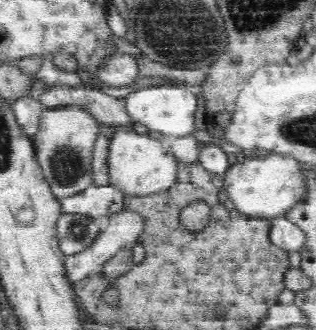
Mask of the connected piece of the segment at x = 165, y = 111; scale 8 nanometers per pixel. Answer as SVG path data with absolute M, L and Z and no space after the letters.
M172 84L170 86L151 86L132 93L124 99L126 112L130 119L140 122L143 126L161 134L169 136L195 136L199 142L208 140L208 136L199 133L195 127L195 112L197 112L197 96L187 89L185 84Z

